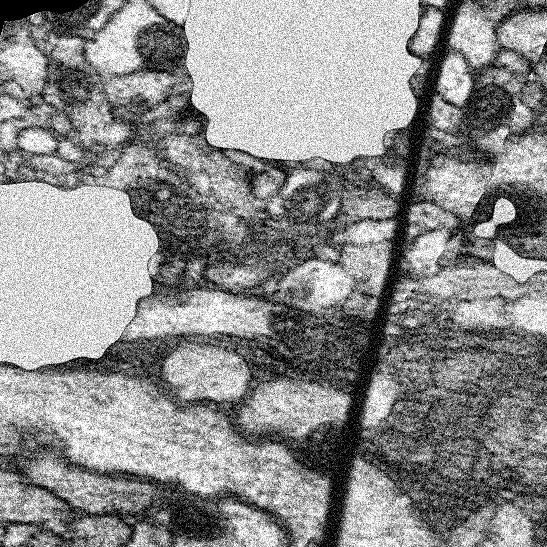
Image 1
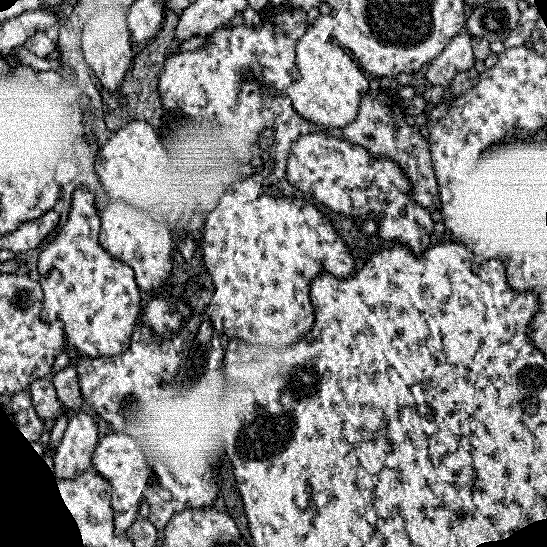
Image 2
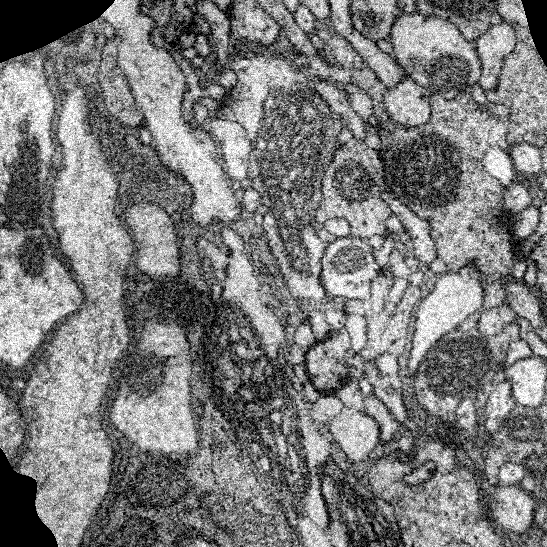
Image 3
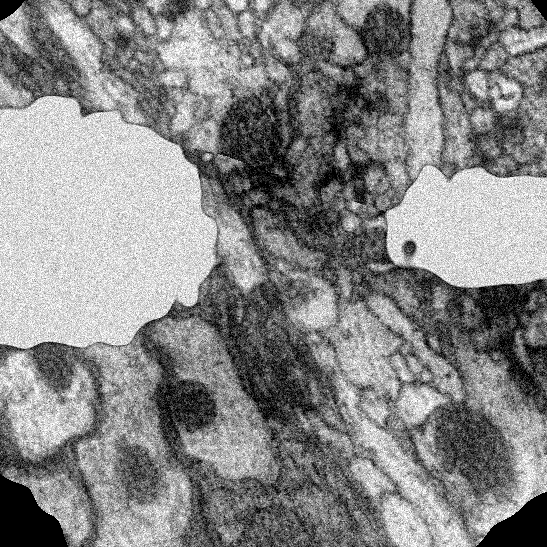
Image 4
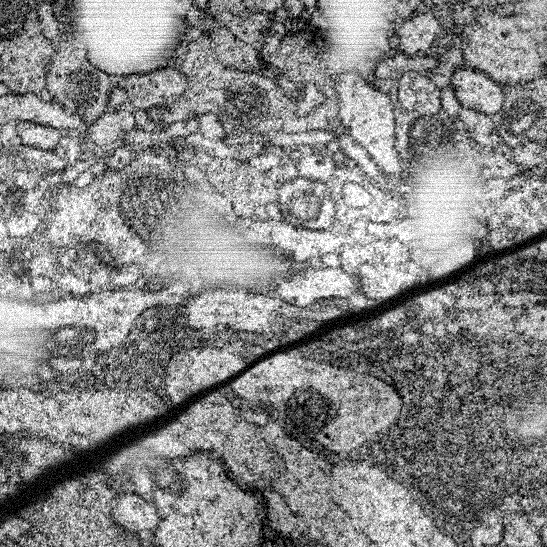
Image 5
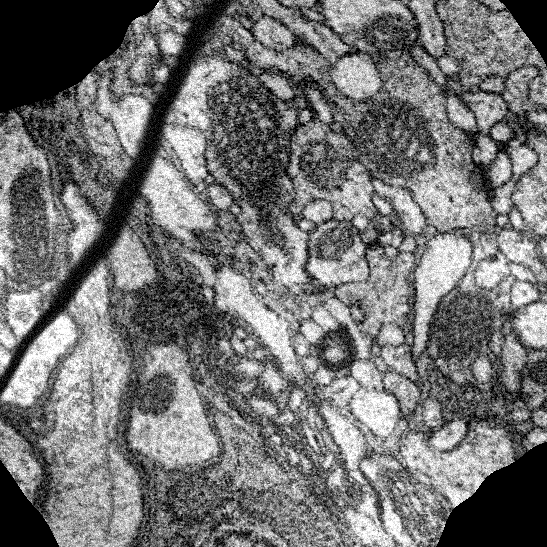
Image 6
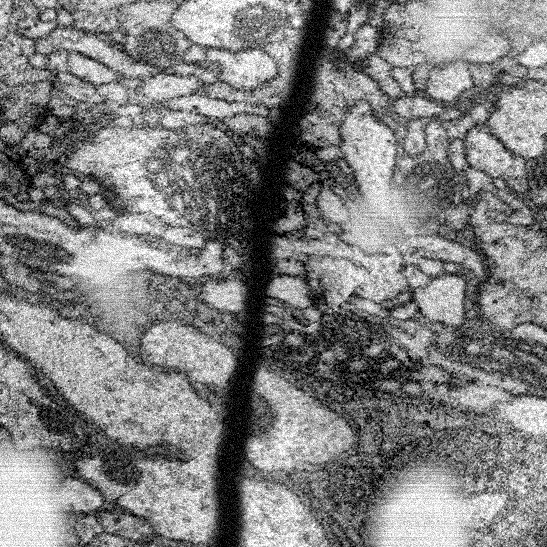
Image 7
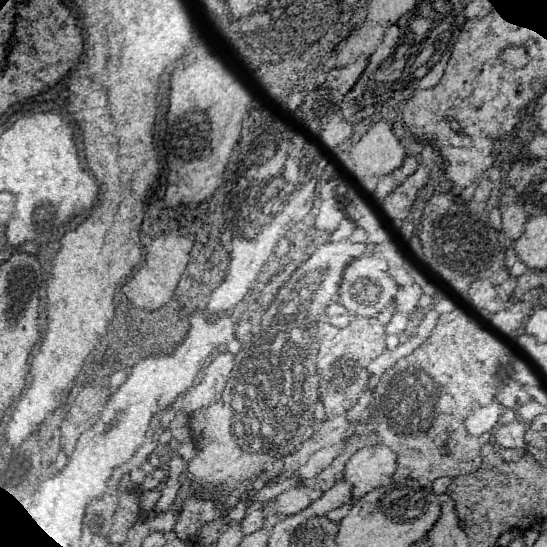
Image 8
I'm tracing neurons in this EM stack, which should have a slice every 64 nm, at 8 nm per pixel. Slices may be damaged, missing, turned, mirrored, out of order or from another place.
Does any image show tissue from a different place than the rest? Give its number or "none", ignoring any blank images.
2

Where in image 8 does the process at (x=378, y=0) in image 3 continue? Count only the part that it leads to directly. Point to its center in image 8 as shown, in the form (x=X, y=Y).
(x=312, y=545)

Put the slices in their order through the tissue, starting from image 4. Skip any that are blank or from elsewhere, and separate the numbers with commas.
4, 1, 5, 7, 8, 3, 6

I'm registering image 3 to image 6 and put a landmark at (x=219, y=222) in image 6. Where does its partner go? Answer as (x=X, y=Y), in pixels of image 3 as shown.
(x=243, y=223)

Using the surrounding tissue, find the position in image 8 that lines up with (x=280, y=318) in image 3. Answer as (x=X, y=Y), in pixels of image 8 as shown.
(x=302, y=221)

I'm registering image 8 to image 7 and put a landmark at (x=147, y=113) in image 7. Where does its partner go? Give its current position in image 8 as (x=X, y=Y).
(x=269, y=487)

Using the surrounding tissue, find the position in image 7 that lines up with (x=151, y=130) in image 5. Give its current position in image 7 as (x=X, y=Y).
(x=218, y=99)

